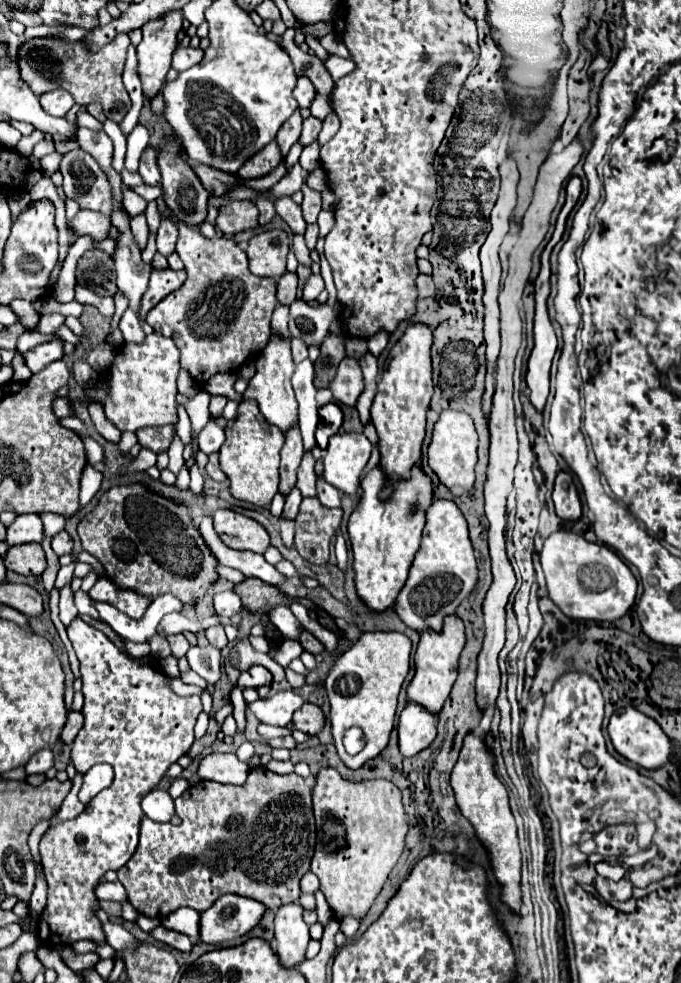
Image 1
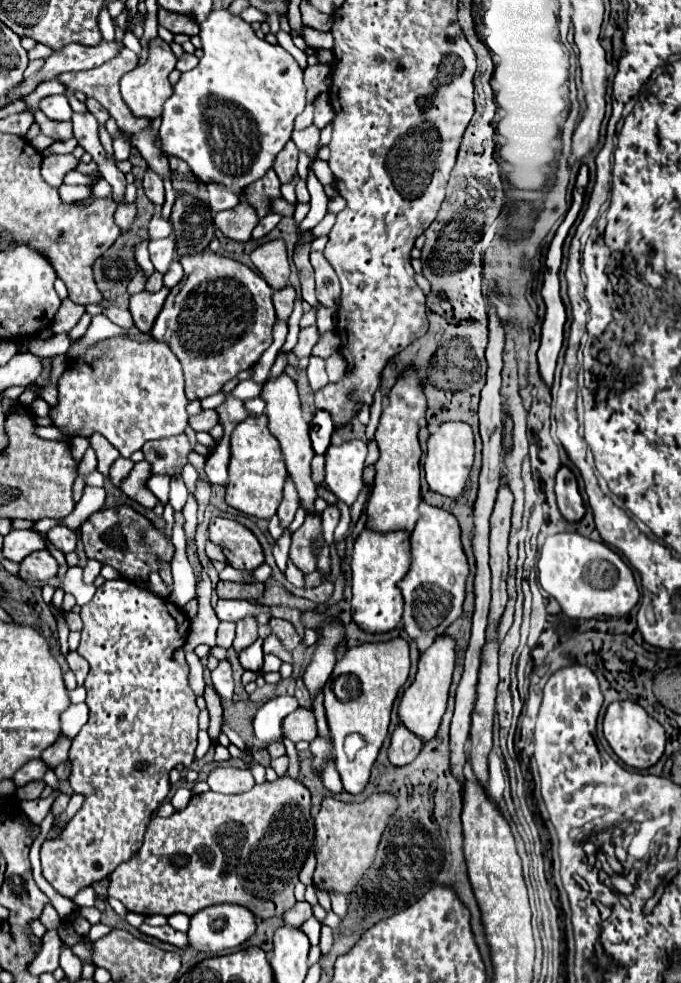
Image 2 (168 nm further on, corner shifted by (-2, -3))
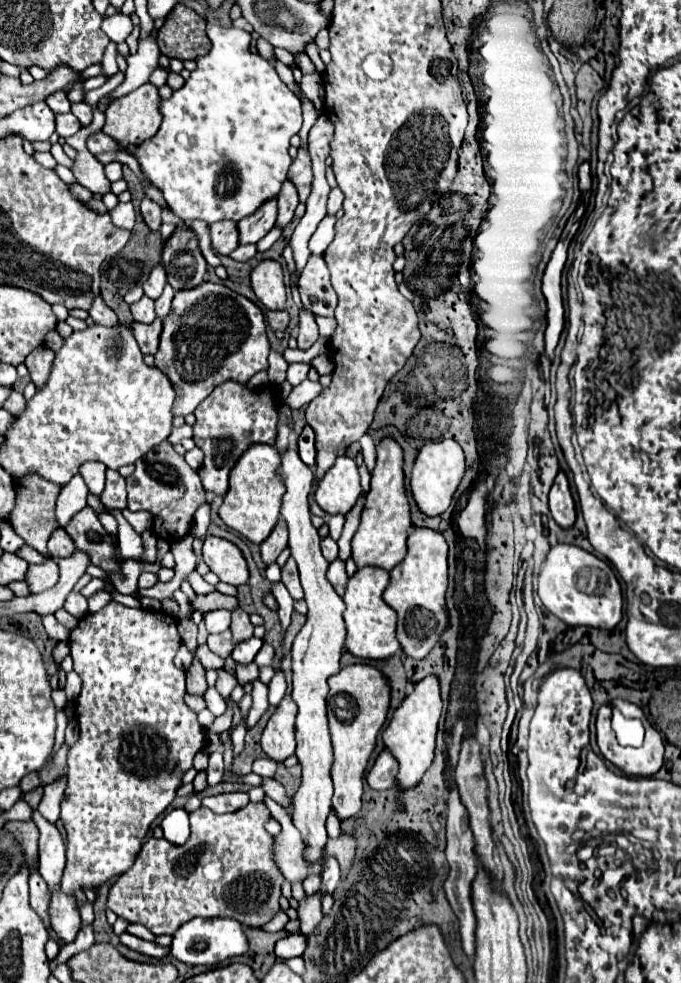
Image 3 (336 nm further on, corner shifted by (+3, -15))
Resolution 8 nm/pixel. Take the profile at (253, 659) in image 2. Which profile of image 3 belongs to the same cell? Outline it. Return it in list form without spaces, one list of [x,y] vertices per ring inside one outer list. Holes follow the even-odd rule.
[[[251,637],[251,639],[245,639],[243,643],[237,643],[231,657],[237,661],[237,663],[251,663],[257,655],[257,651],[261,649],[263,645],[263,639],[257,639],[257,637]]]

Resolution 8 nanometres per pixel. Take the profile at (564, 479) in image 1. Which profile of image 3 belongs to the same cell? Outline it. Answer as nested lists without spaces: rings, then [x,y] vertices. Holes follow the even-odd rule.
[[[563,471],[557,473],[555,483],[551,487],[549,493],[549,509],[553,519],[561,525],[561,527],[571,527],[575,523],[575,503],[571,497],[571,489],[569,489],[569,481],[565,477]]]

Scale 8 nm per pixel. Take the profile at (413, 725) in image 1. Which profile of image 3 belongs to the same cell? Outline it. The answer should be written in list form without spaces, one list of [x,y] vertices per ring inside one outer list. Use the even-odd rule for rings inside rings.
[[[383,751],[371,771],[367,773],[367,785],[375,791],[385,791],[395,785],[395,775],[397,775],[397,761],[389,751]]]

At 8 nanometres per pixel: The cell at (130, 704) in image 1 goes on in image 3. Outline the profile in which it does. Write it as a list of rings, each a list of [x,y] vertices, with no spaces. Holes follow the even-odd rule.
[[[111,601],[99,613],[91,613],[87,617],[83,617],[79,621],[79,625],[71,631],[69,647],[71,647],[71,657],[73,657],[73,671],[81,677],[83,687],[75,701],[75,715],[77,715],[75,721],[79,727],[79,739],[69,749],[69,759],[67,759],[69,761],[69,781],[67,781],[65,797],[61,801],[61,821],[65,825],[65,835],[67,835],[67,867],[65,867],[65,875],[61,879],[61,889],[67,895],[73,895],[77,889],[83,889],[83,887],[97,891],[107,879],[125,873],[135,863],[135,859],[141,851],[141,843],[143,843],[151,823],[169,807],[169,803],[175,797],[177,787],[181,785],[181,777],[185,775],[185,771],[189,771],[193,767],[193,757],[205,747],[205,729],[199,725],[197,713],[193,709],[189,709],[183,701],[183,697],[187,693],[185,691],[185,671],[181,671],[173,665],[173,657],[179,649],[179,641],[181,641],[181,637],[177,633],[177,621],[171,615],[167,615],[163,611],[129,609],[115,601]]]

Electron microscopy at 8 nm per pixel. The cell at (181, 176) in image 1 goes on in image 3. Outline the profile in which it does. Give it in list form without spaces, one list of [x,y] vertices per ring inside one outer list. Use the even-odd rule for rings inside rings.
[[[175,229],[163,249],[163,267],[167,271],[167,283],[175,291],[197,287],[205,281],[207,261],[197,247],[195,233]]]

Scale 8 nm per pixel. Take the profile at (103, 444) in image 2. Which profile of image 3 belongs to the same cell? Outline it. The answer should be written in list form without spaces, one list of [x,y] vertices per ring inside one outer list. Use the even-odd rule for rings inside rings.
[[[89,461],[85,465],[81,465],[81,477],[85,479],[85,485],[89,489],[89,493],[99,495],[103,491],[105,485],[105,465],[97,463],[97,461]]]

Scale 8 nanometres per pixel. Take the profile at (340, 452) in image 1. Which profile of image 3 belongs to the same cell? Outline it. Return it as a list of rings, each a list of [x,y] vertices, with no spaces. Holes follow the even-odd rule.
[[[343,455],[321,479],[315,491],[315,501],[327,515],[335,513],[345,515],[347,511],[351,511],[359,495],[361,495],[361,485],[359,485],[357,465],[351,457]]]

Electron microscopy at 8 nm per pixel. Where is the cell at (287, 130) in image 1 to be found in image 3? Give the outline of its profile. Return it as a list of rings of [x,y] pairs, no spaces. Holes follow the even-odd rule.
[[[285,181],[283,183],[283,189],[277,197],[277,203],[279,203],[279,217],[277,217],[277,227],[279,229],[285,229],[285,225],[293,219],[293,213],[295,213],[295,207],[299,203],[297,199],[297,191],[293,187],[291,181]]]

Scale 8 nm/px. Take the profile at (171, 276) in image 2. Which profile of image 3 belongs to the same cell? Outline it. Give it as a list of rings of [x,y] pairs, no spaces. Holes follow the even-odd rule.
[[[167,285],[167,287],[165,287],[165,291],[163,291],[163,295],[155,301],[155,313],[157,313],[157,317],[159,317],[159,319],[165,319],[165,317],[169,315],[173,295],[175,295],[175,291]]]

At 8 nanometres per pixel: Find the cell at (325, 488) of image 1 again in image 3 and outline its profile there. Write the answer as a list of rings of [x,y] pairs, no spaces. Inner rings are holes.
[[[325,537],[323,541],[321,541],[321,553],[323,553],[323,557],[331,563],[331,561],[335,561],[337,559],[337,543],[331,539],[331,537]]]

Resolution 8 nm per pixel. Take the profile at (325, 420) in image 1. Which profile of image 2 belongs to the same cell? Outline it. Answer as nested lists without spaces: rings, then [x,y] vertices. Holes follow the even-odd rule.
[[[316,411],[314,419],[310,423],[310,439],[312,439],[312,449],[318,455],[324,455],[334,431],[336,431],[336,427],[334,427],[334,421],[328,415],[328,411]]]

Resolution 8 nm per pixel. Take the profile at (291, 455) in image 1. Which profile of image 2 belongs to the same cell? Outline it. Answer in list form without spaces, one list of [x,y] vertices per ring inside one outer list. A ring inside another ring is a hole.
[[[286,479],[284,483],[284,497],[282,497],[282,503],[278,507],[278,517],[282,521],[282,527],[288,527],[294,519],[294,513],[298,509],[298,503],[300,499],[296,499],[296,487],[292,487],[292,479]]]

